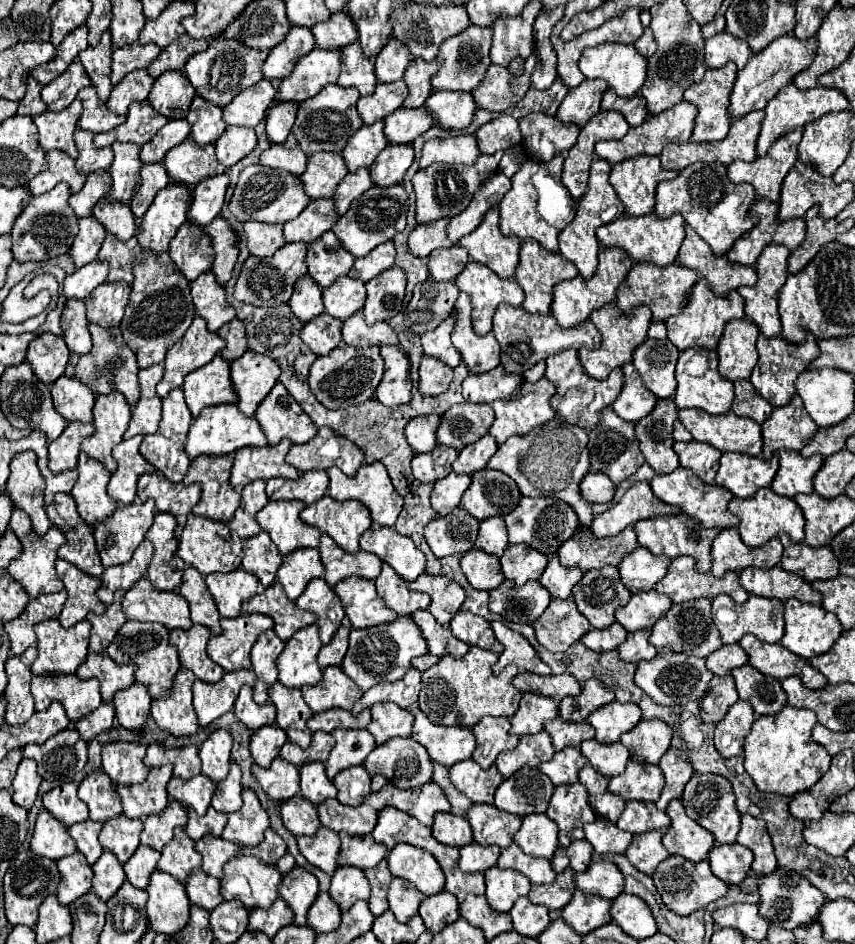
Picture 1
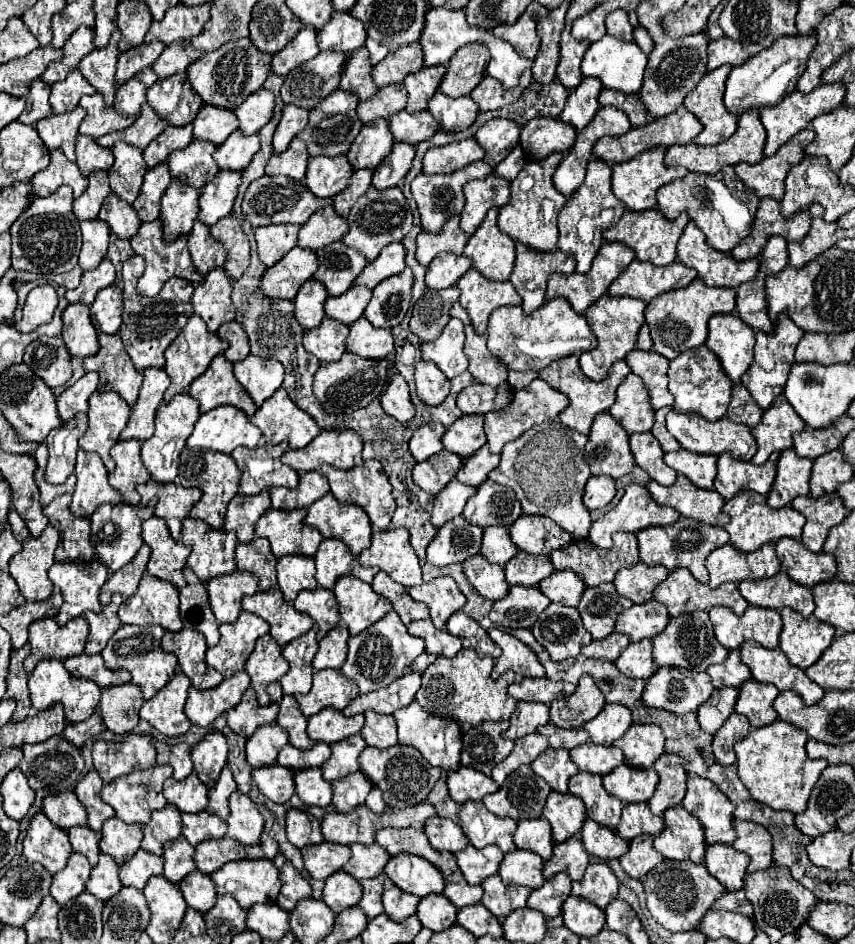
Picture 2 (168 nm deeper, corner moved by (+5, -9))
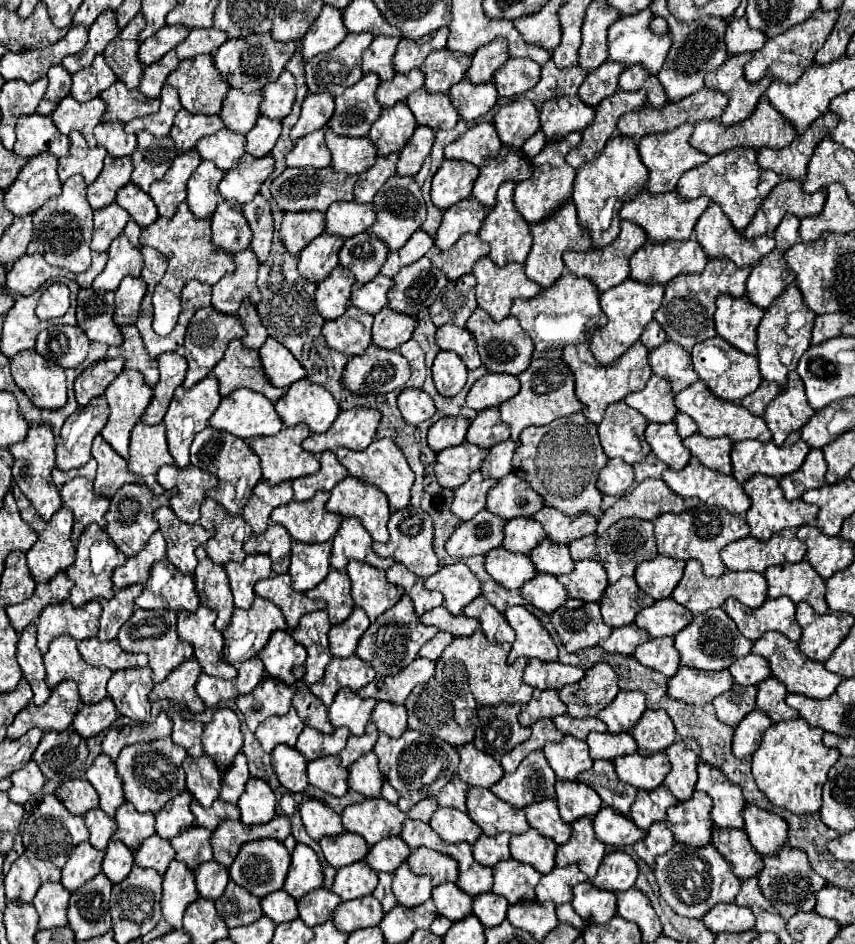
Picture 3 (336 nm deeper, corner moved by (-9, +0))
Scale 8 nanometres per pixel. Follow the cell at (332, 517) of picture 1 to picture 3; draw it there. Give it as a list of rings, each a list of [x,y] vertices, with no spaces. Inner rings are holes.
[[[349,475],[333,487],[331,499],[327,501],[327,509],[343,517],[361,519],[363,527],[371,533],[373,541],[389,541],[389,501],[379,489],[375,489],[375,485],[367,485],[357,477]]]

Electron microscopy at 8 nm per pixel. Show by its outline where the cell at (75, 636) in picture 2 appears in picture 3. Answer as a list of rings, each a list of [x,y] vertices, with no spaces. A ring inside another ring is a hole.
[[[69,601],[59,605],[47,605],[39,617],[37,645],[41,653],[47,653],[49,643],[59,635],[71,635],[77,641],[97,635],[101,605],[99,601],[89,601],[81,607],[73,607]]]

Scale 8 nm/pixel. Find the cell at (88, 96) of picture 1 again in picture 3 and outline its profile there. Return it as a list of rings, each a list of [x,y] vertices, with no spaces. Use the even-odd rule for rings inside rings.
[[[115,81],[109,89],[99,95],[107,103],[103,121],[127,123],[137,117],[151,115],[159,109],[159,99],[149,99],[137,89],[127,89],[123,81]]]

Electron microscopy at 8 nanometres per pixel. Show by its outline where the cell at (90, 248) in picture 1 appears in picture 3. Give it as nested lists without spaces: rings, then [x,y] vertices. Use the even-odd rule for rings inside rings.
[[[111,203],[103,209],[97,209],[91,249],[97,253],[105,253],[109,249],[111,241],[121,235],[127,221],[129,221],[129,213],[123,207],[119,207],[117,203]]]

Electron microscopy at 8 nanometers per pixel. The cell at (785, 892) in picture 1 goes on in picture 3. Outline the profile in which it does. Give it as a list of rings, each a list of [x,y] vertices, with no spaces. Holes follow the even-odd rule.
[[[785,845],[775,855],[765,855],[763,859],[765,867],[759,873],[759,887],[763,895],[771,901],[771,905],[781,913],[781,917],[789,919],[797,911],[813,911],[815,895],[819,889],[825,887],[825,879],[811,869],[807,855],[795,847]]]

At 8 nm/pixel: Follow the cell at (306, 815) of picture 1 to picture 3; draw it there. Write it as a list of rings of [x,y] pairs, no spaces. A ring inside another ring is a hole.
[[[303,799],[299,811],[307,833],[317,841],[325,835],[341,835],[345,831],[341,817],[319,799]]]

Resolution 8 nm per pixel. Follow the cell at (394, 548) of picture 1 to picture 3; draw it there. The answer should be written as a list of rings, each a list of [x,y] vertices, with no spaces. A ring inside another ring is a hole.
[[[407,505],[405,509],[395,511],[389,519],[389,535],[391,537],[387,543],[373,543],[373,551],[379,557],[393,557],[421,579],[427,579],[439,571],[439,559],[433,551],[433,521],[427,513],[423,513],[423,509]]]

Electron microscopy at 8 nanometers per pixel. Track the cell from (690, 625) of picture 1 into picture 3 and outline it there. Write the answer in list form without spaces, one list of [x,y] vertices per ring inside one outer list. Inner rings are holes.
[[[709,609],[693,619],[691,625],[687,625],[683,631],[675,635],[675,647],[681,653],[681,663],[687,667],[695,667],[701,671],[723,671],[727,669],[735,659],[745,657],[751,653],[753,641],[743,637],[737,629],[737,625],[731,621],[731,617],[723,609]]]

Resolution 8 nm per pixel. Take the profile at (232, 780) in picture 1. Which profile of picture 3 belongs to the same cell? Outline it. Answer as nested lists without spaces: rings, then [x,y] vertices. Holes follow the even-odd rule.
[[[237,753],[235,761],[231,763],[231,767],[225,771],[223,781],[221,781],[221,791],[219,797],[227,803],[237,803],[237,799],[241,797],[245,783],[249,779],[249,769],[247,769],[247,757],[243,753]]]

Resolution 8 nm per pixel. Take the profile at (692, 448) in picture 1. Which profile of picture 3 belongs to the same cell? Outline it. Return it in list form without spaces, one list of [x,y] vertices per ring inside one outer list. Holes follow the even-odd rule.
[[[693,433],[691,437],[683,439],[683,445],[705,467],[717,469],[717,471],[721,471],[725,475],[733,473],[733,465],[731,465],[731,447],[733,447],[733,441],[729,437],[707,439],[701,433]]]

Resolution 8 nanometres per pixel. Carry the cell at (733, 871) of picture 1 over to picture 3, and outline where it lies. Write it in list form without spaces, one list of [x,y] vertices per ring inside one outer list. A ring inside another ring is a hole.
[[[717,829],[711,843],[731,863],[735,877],[749,879],[763,869],[763,857],[751,847],[743,829]]]

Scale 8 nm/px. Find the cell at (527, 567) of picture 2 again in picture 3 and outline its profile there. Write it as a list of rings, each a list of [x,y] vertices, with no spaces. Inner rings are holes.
[[[545,539],[531,551],[531,561],[537,571],[549,573],[549,575],[563,575],[571,573],[575,569],[575,563],[569,555],[569,547],[563,543],[555,543],[551,539]]]

